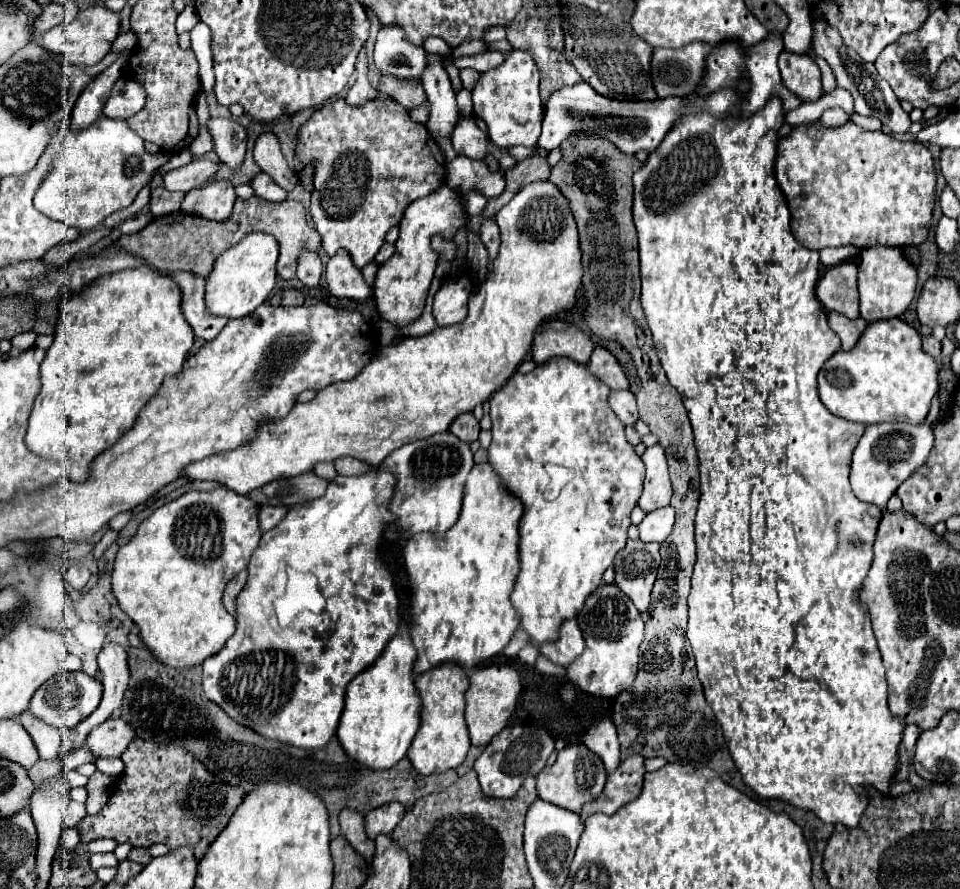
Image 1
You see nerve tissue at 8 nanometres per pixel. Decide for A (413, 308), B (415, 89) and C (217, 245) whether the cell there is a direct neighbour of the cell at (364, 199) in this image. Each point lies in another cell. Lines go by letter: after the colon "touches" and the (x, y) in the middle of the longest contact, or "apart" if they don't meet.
A: touches (415, 199)
B: touches (400, 103)
C: touches (315, 230)

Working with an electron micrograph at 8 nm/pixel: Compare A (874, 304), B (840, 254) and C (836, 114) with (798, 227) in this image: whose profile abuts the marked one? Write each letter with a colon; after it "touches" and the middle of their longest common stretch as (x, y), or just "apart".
A: touches (882, 245)
B: touches (841, 245)
C: touches (834, 126)

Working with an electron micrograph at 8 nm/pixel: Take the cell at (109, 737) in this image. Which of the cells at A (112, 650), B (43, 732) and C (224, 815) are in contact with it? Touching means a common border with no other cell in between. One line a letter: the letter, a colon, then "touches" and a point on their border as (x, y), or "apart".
A: touches (98, 726)
B: apart
C: touches (127, 747)

